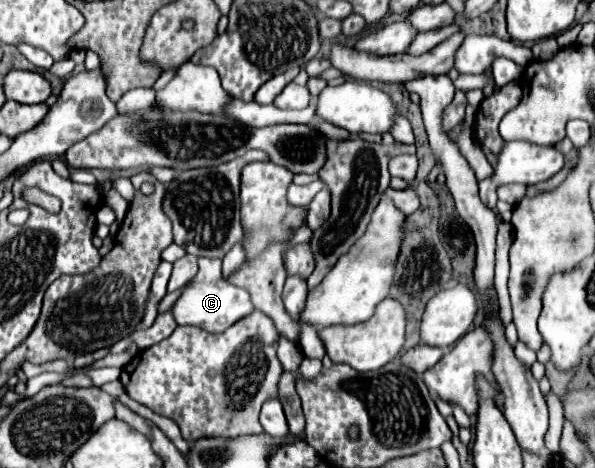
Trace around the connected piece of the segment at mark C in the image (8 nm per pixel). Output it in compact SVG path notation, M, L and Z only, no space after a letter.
M200 259L200 271L188 283L178 297L178 301L172 305L172 315L178 325L196 325L200 329L206 329L208 333L220 333L234 325L238 319L244 315L252 313L254 305L250 301L250 295L246 289L236 287L228 283L222 277L222 260L221 259Z

